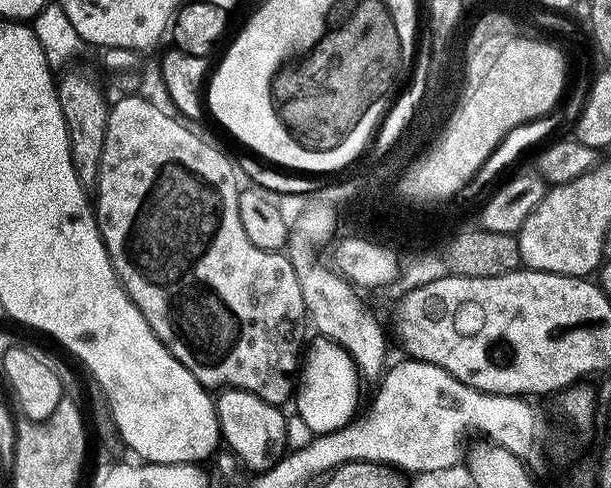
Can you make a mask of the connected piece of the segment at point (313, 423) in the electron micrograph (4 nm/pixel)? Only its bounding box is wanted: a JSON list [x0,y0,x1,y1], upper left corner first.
[296,338,364,437]

